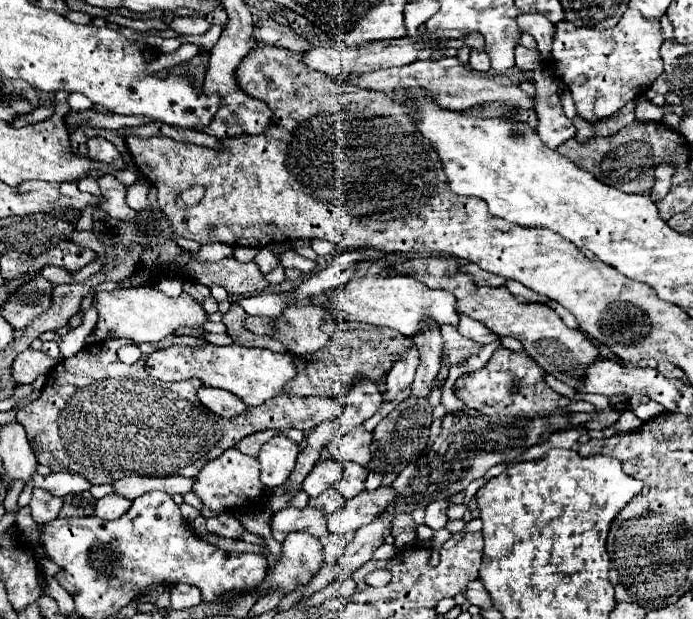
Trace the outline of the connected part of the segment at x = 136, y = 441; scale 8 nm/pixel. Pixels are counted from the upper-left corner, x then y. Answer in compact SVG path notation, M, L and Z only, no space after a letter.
M165 337L161 343L139 343L141 359L133 365L125 365L119 361L117 351L119 347L129 343L131 339L107 339L105 343L93 343L83 347L75 357L59 361L47 375L47 381L41 389L41 397L17 411L17 421L25 427L37 461L41 465L47 465L53 473L57 471L77 473L85 477L91 485L113 483L115 479L123 479L123 475L195 477L209 461L217 459L225 449L235 447L243 437L251 433L265 429L289 429L289 427L311 431L319 423L337 419L341 415L341 403L337 399L295 397L295 395L279 395L263 403L263 407L249 407L243 415L233 419L213 415L197 399L197 389L201 387L197 379L187 379L179 383L161 383L145 373L145 359L155 349L169 347L171 343L197 347L205 345L205 339Z

